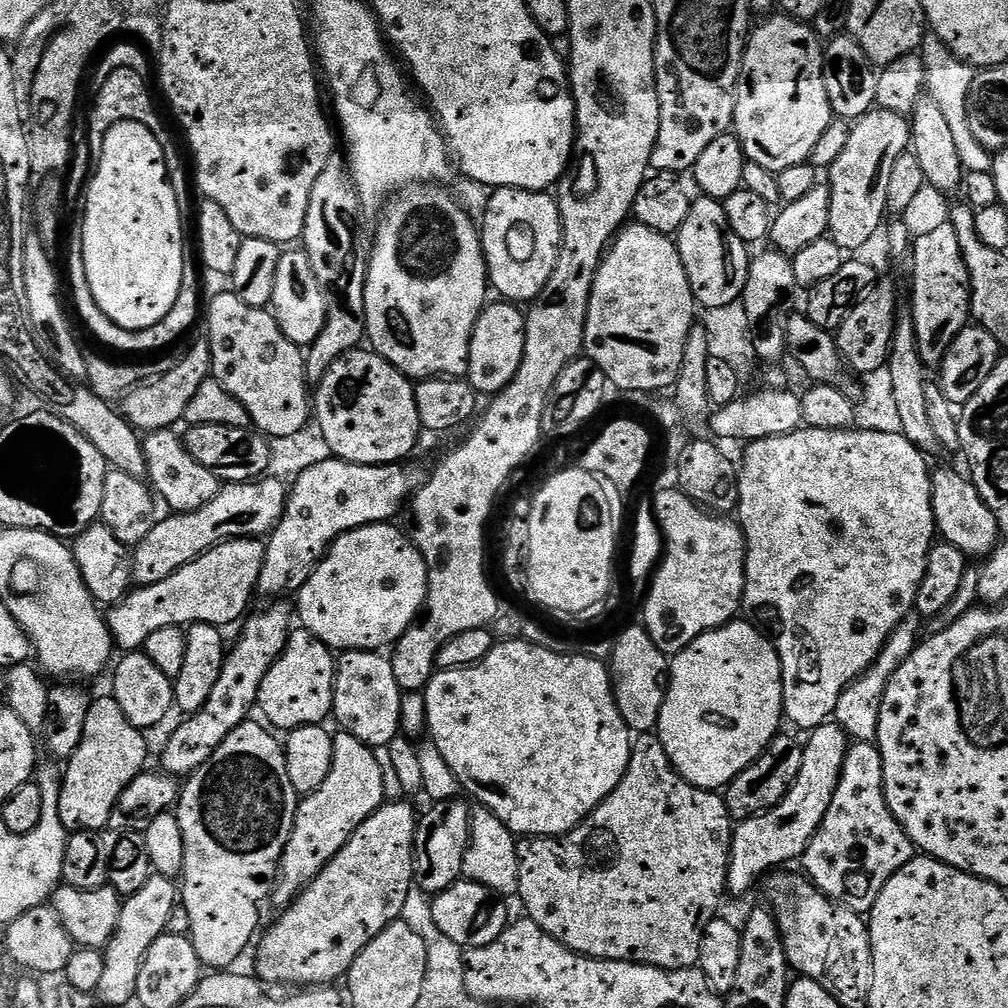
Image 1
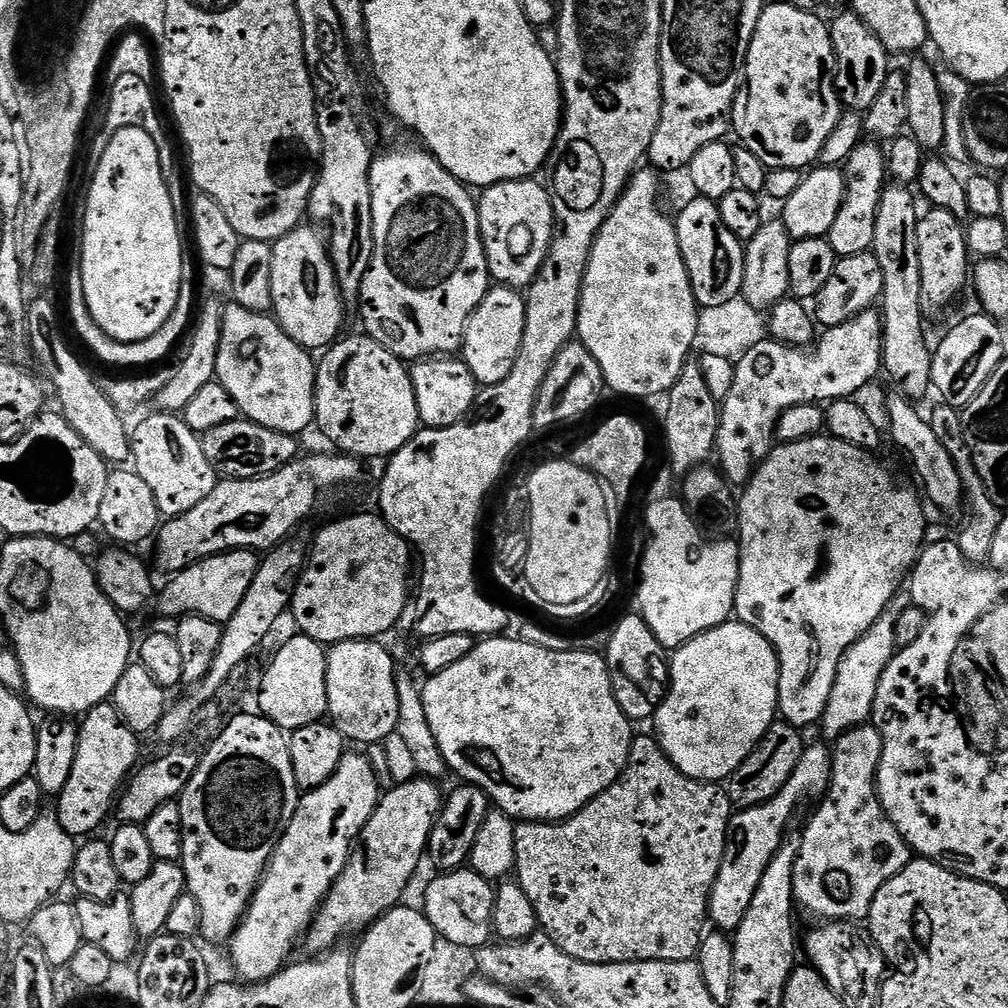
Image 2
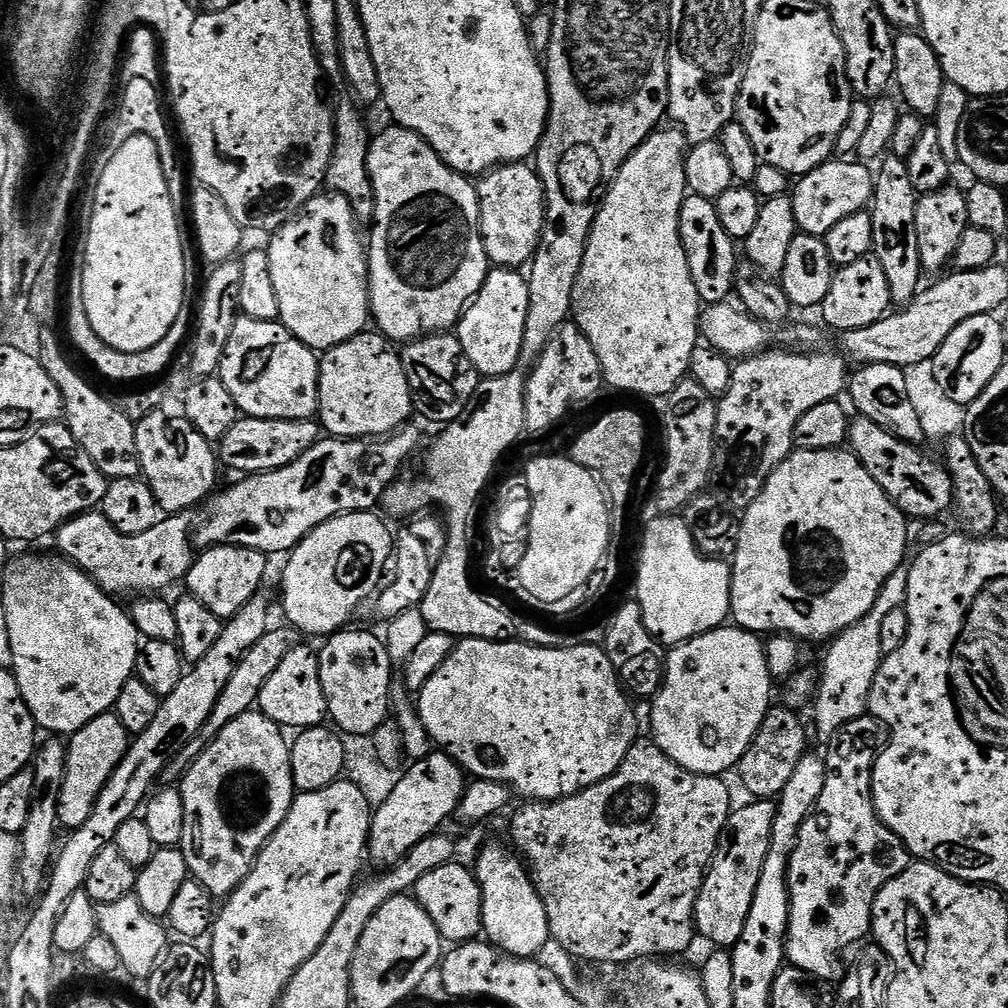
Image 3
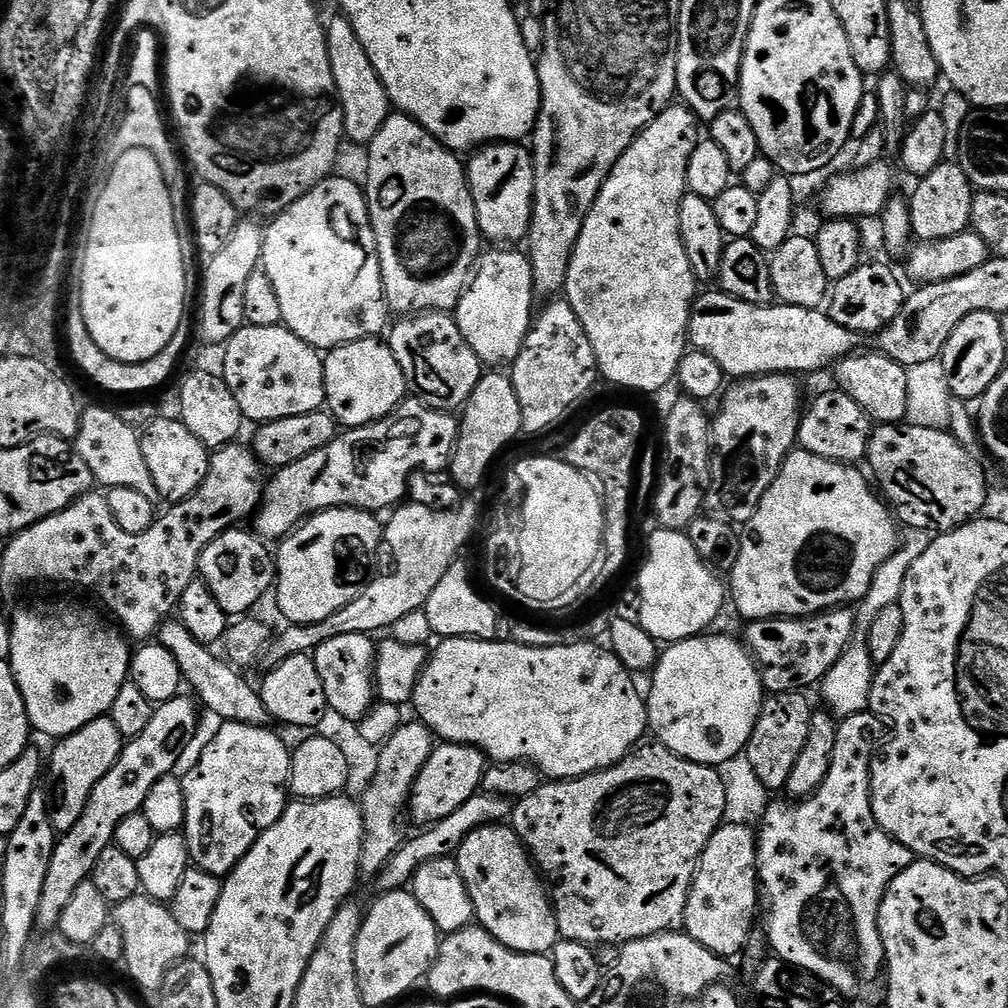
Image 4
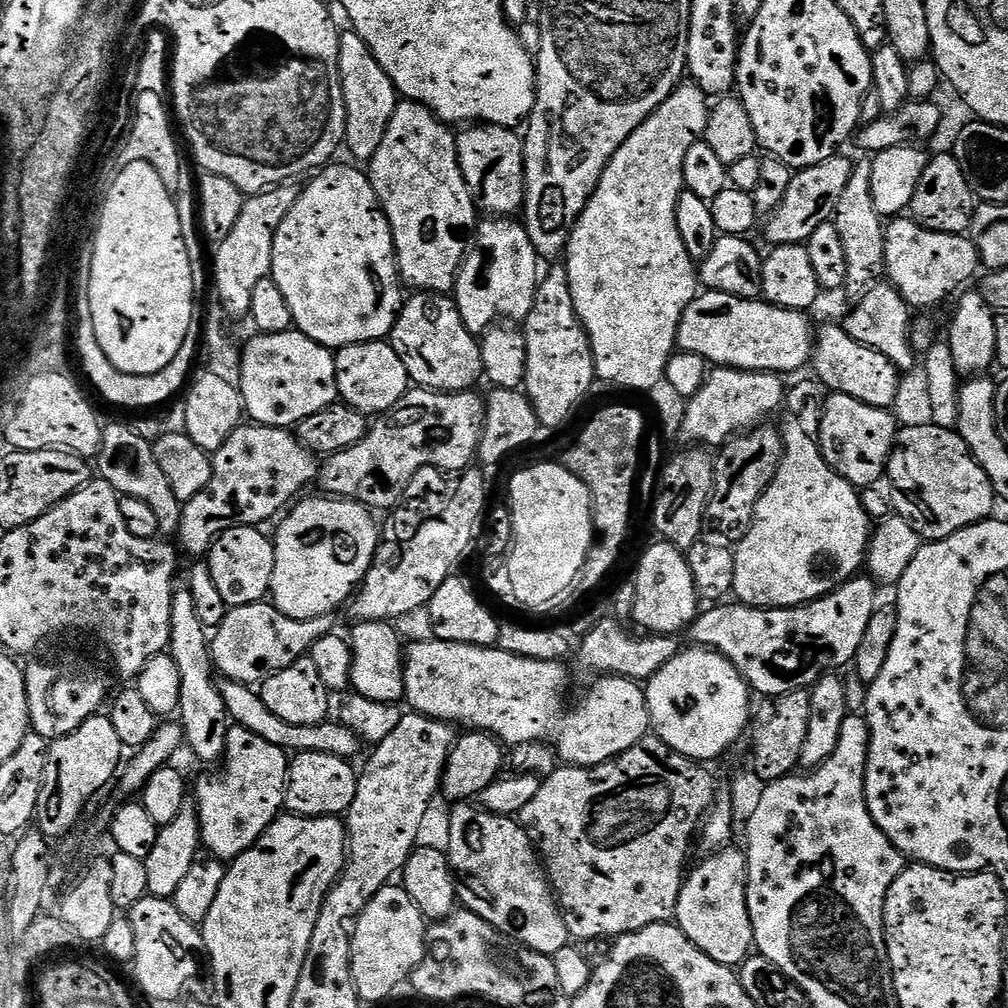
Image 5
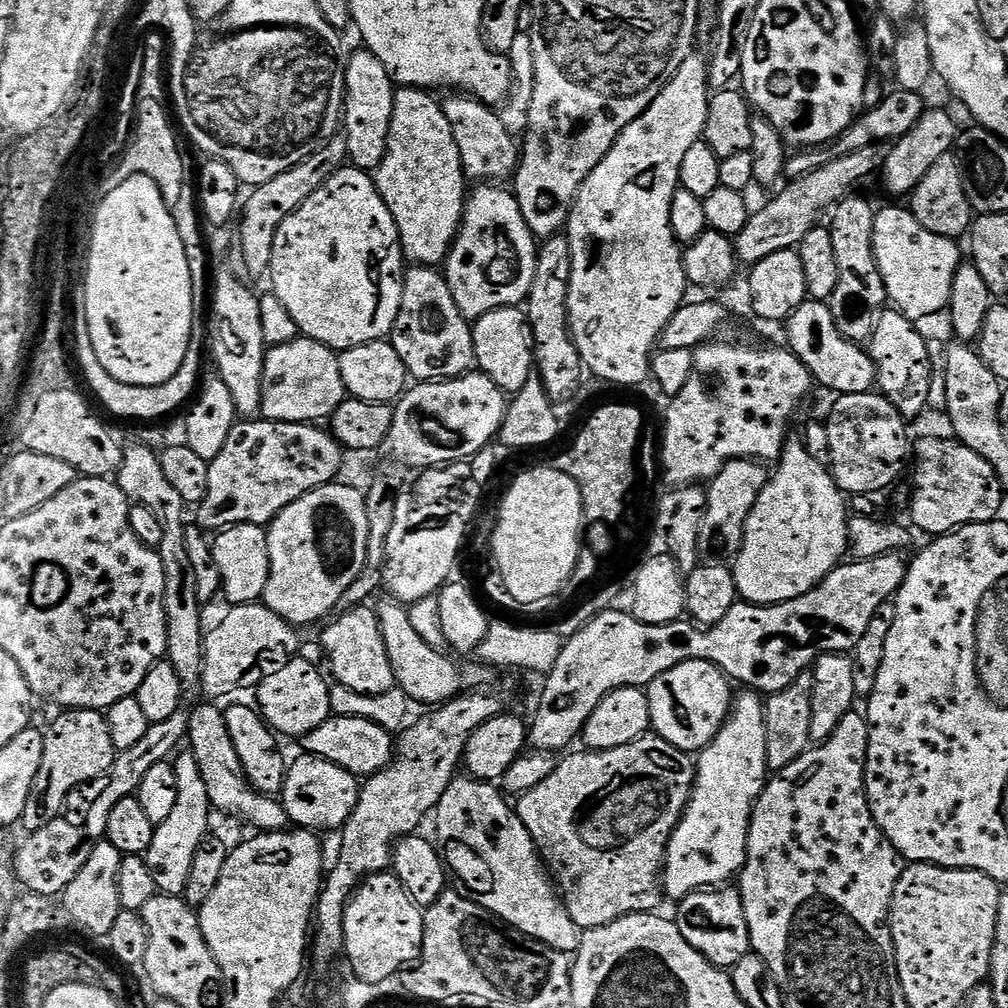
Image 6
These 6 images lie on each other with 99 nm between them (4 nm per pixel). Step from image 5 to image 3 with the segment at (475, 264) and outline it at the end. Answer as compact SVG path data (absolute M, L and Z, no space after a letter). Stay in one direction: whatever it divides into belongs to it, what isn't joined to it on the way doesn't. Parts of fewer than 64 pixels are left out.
M493 267L482 290L464 310L458 325L458 335L466 358L480 371L481 377L495 378L514 371L520 363L522 334L526 334L526 314L530 310L528 282L519 271Z

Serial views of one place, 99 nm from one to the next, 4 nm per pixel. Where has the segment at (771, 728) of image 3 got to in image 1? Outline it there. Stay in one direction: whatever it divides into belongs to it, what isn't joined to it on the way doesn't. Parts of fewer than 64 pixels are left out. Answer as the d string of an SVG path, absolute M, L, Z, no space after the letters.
M777 734L763 754L723 789L724 805L728 807L728 815L733 821L749 820L751 816L760 816L763 812L770 811L778 806L778 802L782 802L782 798L786 798L790 786L794 786L798 770L802 770L804 745L799 739L796 741L794 737L784 735Z

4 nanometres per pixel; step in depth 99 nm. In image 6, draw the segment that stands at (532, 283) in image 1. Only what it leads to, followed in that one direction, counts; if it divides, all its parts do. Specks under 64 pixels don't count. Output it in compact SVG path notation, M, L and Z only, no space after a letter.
M448 94L443 97L446 122L450 122L450 130L454 130L454 142L458 142L458 154L462 158L464 175L472 182L508 182L516 175L516 168L520 165L521 145L517 137L502 122L499 111L495 107L483 104L471 94Z

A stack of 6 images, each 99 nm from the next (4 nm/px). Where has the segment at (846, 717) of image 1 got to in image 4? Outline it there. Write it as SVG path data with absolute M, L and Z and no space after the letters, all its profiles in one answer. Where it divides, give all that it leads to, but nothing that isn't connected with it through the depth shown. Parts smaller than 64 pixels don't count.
M907 527L905 533L905 536L903 533L902 543L897 547L895 553L878 568L878 573L874 574L874 581L870 584L870 590L859 601L855 609L856 632L852 636L852 642L843 652L841 658L838 658L838 662L821 680L820 690L822 690L825 702L823 705L838 720L852 717L856 713L869 709L869 692L872 689L872 680L876 669L876 665L870 658L867 644L870 625L878 618L879 611L886 610L888 606L899 603L902 586L905 584L906 574L909 573L910 566L929 549L931 544L931 533L923 531L921 528Z

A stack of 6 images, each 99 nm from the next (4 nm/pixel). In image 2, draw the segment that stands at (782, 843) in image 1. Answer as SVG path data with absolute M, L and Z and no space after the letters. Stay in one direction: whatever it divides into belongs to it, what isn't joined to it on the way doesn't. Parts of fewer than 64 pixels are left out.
M809 743L805 747L798 766L794 766L794 774L790 774L790 782L786 782L786 786L782 786L782 790L778 790L778 794L774 794L770 802L753 808L741 808L729 822L722 866L708 899L708 915L719 931L725 934L735 933L742 918L746 918L746 910L750 910L754 890L758 890L758 882L762 882L762 874L766 874L770 858L778 854L778 846L782 846L784 837L789 835L791 828L788 827L791 826L796 811L811 800L819 801L828 791L832 781L832 761L829 745L821 743Z

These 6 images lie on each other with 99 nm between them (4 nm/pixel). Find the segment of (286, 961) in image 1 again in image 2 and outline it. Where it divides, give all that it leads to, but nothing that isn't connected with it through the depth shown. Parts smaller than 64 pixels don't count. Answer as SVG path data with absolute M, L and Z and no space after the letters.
M417 778L405 784L397 784L381 795L380 805L374 810L370 822L366 822L366 826L360 832L358 846L353 847L342 874L338 874L324 903L316 911L316 918L306 933L306 944L308 940L308 948L312 951L309 953L331 952L343 941L340 940L343 936L348 936L351 932L363 933L368 925L373 924L378 917L385 916L389 910L403 901L406 882L410 882L410 874L414 874L414 870L418 870L418 866L425 863L432 827L436 825L440 809L444 807L445 797L442 792L440 796L440 787L435 780Z

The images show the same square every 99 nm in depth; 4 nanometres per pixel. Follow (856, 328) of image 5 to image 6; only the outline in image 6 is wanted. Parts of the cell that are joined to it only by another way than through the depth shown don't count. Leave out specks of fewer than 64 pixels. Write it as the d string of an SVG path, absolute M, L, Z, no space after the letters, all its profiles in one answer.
M885 310L874 326L872 339L867 341L866 351L876 367L879 395L885 396L905 418L915 418L929 407L930 384L934 367L927 350L925 334L919 332L913 321L895 310Z

